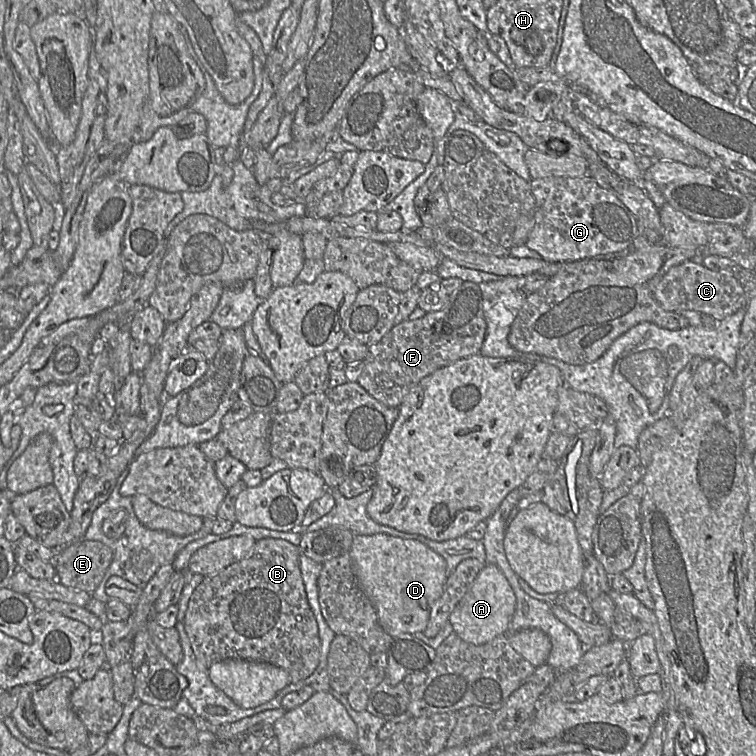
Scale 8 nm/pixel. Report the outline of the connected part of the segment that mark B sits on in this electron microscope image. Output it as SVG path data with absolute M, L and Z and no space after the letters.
M264 538L256 541L252 550L243 559L233 563L216 574L204 578L202 583L192 593L183 619L184 629L189 638L191 648L194 652L197 662L207 669L214 662L225 659L242 659L257 662L268 662L287 671L292 683L297 683L301 680L304 680L314 672L320 661L321 641L319 637L317 621L308 603L307 594L300 571L300 554L301 552L299 547L286 540L277 538Z

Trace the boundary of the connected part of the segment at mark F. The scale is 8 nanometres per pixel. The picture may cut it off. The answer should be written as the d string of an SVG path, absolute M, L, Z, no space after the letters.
M463 282L445 307L427 313L417 320L406 320L395 325L378 343L369 346L364 369L357 383L373 398L390 408L399 408L409 392L426 376L452 363L480 354L487 331L479 284Z

